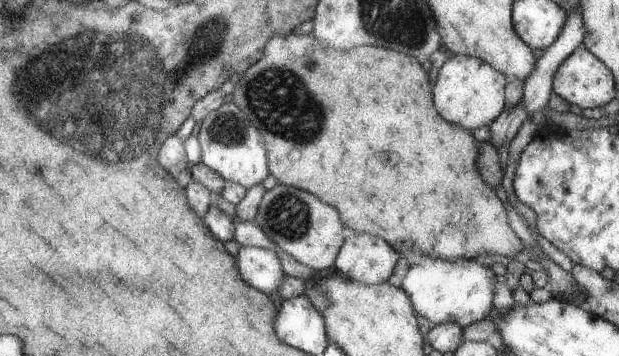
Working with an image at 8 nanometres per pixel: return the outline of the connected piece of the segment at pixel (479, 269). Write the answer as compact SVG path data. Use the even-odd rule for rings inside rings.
M419 256L411 261L398 287L405 288L405 292L412 297L419 316L427 318L434 325L453 323L463 328L479 323L492 314L497 277L491 266L478 263L475 259L448 261Z

